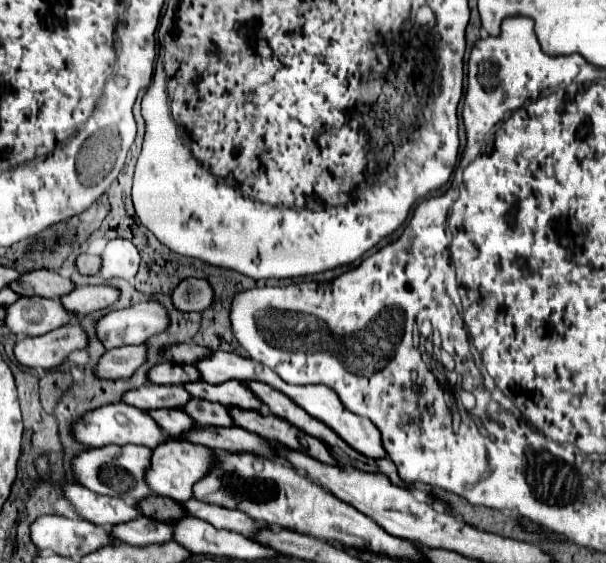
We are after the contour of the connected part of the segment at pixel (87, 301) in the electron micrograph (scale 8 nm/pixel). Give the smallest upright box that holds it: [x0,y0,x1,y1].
[61,285,121,315]

